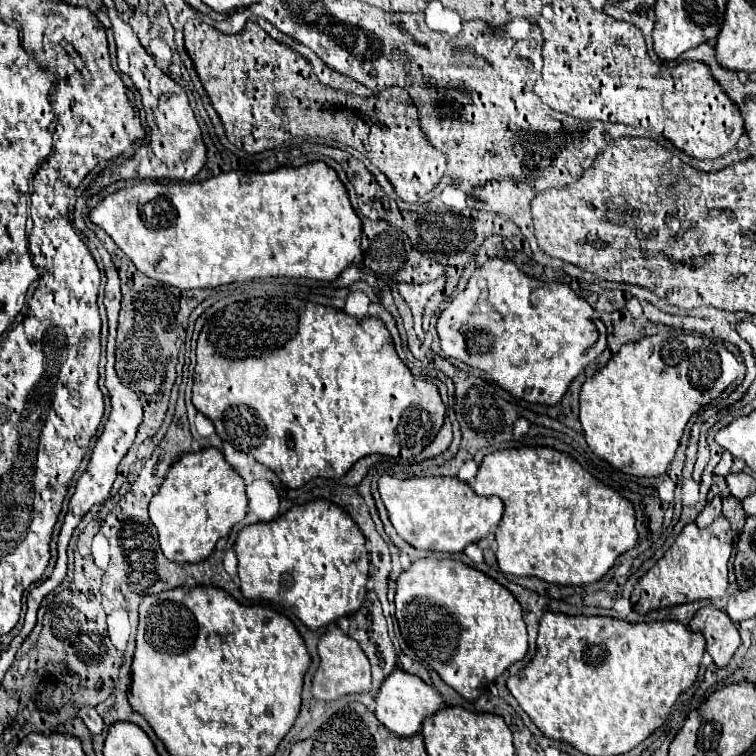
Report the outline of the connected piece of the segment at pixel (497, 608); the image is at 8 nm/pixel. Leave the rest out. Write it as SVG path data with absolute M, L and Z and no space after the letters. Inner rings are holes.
M422 558L412 562L410 570L404 570L398 576L396 584L398 588L394 602L402 638L414 650L418 660L434 668L440 678L466 700L480 698L490 682L494 682L508 666L526 656L528 634L522 620L522 608L508 588L504 588L484 572L466 566L462 560Z

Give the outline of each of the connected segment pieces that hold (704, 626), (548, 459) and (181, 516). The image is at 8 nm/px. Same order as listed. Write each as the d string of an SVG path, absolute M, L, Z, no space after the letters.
M704 606L698 610L698 614L692 618L690 628L694 632L702 632L706 638L706 650L712 656L716 666L726 666L734 652L740 646L740 634L736 624L730 620L730 616L724 614L724 610L718 610L714 606Z
M548 446L498 450L484 456L474 480L474 490L480 496L496 494L504 502L504 516L496 530L496 558L498 566L508 574L536 576L554 584L590 584L600 580L612 568L614 560L630 550L638 540L632 502L614 488L596 480L580 466L578 460Z
M218 448L182 454L166 474L158 494L150 500L150 520L158 530L164 556L176 564L196 564L210 556L216 542L226 538L248 512L244 478L224 460Z

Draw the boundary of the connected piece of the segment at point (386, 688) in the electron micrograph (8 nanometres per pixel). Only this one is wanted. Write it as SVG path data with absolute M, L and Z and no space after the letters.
M394 670L390 676L384 678L380 692L376 696L376 718L394 734L398 736L412 736L418 732L426 716L432 716L436 710L442 708L442 696L422 682L422 678L414 674L406 674L404 670Z

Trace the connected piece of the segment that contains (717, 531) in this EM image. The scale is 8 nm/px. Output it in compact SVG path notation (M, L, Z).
M718 516L710 526L698 528L688 524L672 548L650 568L634 586L630 602L638 614L648 614L658 608L686 604L694 600L722 598L728 588L728 560L732 554L732 528L724 516Z

